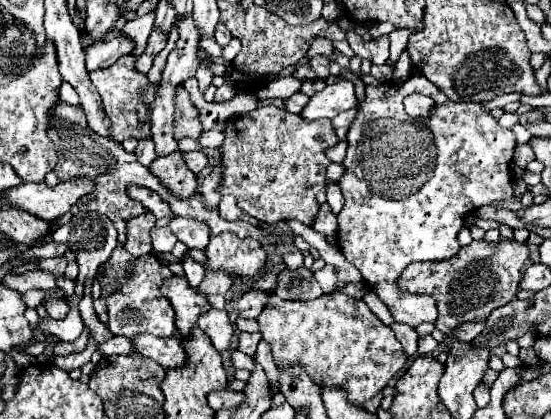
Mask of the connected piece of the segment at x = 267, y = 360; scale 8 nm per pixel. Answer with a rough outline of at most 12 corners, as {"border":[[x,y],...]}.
{"border":[[259,341],[257,359],[265,373],[271,377],[273,393],[279,393],[279,371],[273,361],[271,345]]}

